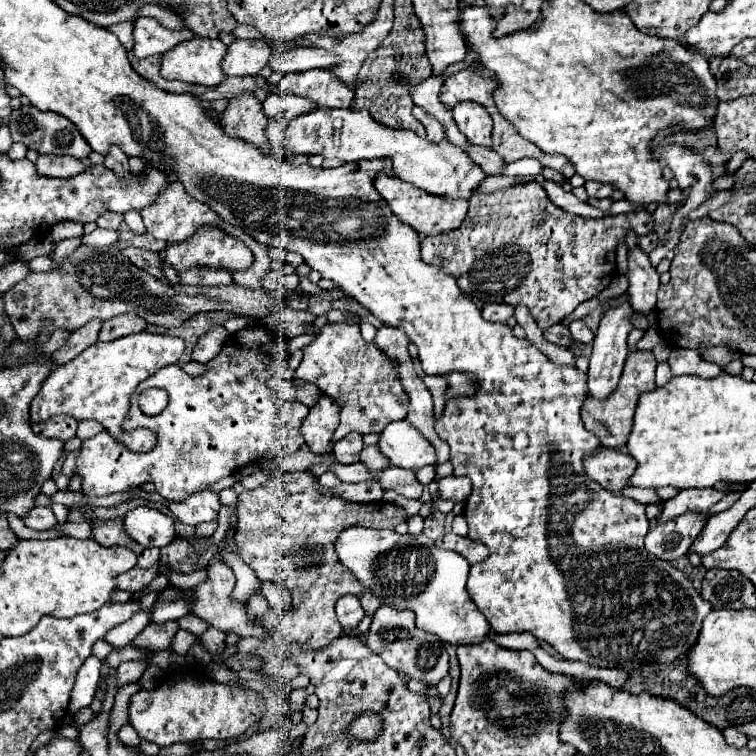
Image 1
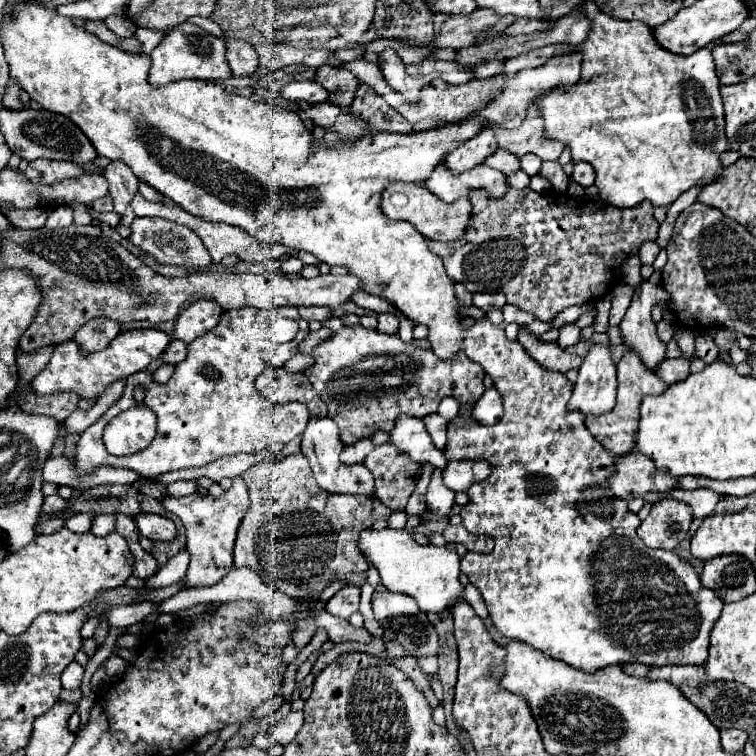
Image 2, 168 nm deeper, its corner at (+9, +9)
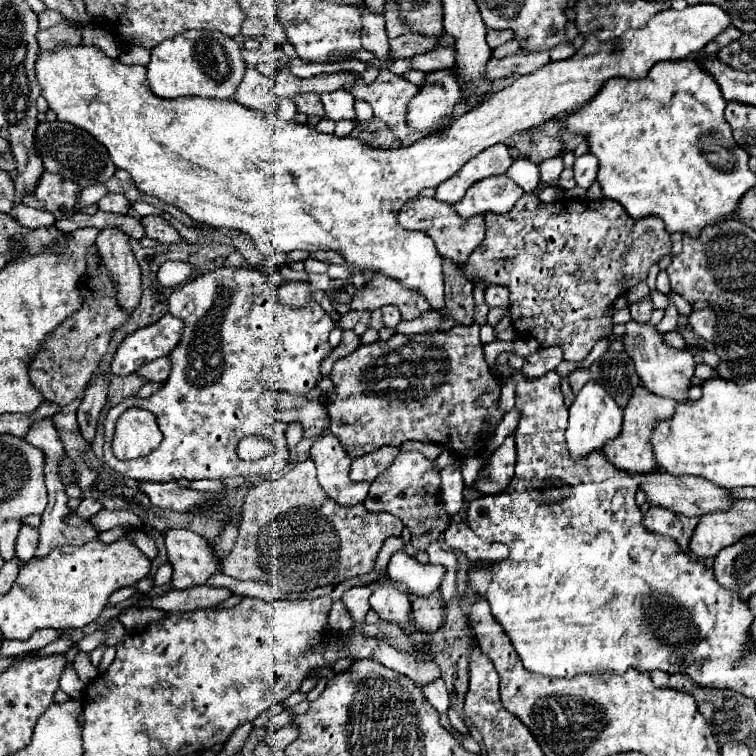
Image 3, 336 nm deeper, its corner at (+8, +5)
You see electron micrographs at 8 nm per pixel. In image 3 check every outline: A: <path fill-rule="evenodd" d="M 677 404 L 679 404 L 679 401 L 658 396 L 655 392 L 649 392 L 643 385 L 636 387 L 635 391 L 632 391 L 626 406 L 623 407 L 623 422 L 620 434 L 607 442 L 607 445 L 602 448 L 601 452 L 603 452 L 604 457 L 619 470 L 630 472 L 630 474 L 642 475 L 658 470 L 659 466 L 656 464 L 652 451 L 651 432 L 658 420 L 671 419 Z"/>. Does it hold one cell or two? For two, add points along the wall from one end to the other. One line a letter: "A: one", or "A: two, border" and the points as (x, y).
A: one

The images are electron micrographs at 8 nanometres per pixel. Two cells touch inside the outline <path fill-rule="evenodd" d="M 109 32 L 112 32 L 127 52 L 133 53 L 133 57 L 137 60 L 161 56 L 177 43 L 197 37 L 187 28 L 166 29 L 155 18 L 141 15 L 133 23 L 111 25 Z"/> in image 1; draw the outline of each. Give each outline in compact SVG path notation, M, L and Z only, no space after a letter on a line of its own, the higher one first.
M139 16L132 23L134 46L131 49L133 57L144 60L151 56L161 56L177 43L183 43L197 37L187 28L181 30L166 29L155 18Z
M132 23L114 24L109 28L109 32L112 32L119 39L127 52L131 52L134 46L133 28Z

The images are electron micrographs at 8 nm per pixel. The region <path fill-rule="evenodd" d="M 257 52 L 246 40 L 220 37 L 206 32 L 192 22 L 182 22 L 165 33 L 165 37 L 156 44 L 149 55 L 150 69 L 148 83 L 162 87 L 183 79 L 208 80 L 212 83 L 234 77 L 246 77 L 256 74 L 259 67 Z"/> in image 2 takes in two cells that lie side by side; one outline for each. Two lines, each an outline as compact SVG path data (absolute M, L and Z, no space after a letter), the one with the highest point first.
M182 22L166 31L165 37L150 53L148 83L155 87L162 87L183 79L208 80L212 83L224 81L232 76L226 52L224 39L206 32L192 22Z
M228 37L227 60L234 77L246 77L256 74L259 67L258 55L252 44L246 40Z

